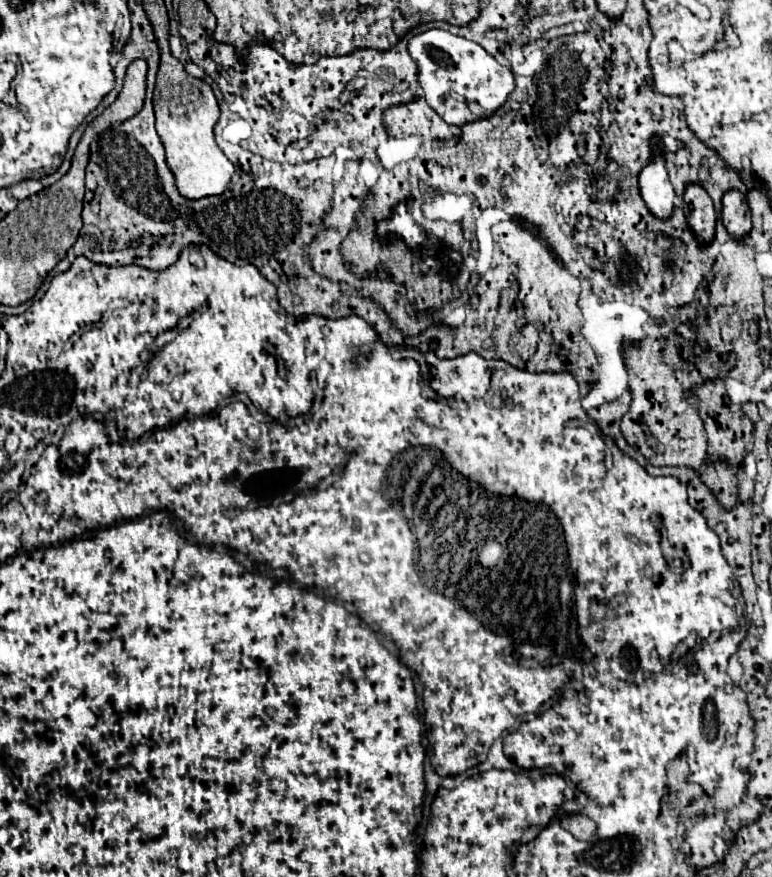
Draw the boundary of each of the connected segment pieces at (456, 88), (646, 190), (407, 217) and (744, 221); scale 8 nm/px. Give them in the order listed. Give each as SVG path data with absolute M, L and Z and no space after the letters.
M427 30L409 40L409 54L419 66L419 84L427 104L451 126L465 126L479 118L491 118L515 90L513 72L501 66L477 42L453 36L445 30Z
M657 154L639 174L639 188L641 188L641 196L647 204L647 208L651 210L651 214L659 220L667 220L673 216L673 200L675 200L675 192L673 186L669 182L667 170L665 170L665 162L661 158L661 154Z
M399 204L395 208L395 214L389 218L389 220L383 220L379 226L377 226L377 234L379 236L389 236L389 234L395 234L399 236L401 240L405 240L409 246L419 246L425 238L427 238L427 232L421 230L415 220L411 218L411 212Z
M731 190L723 196L723 226L735 240L745 240L751 232L751 212L747 208L747 198Z

